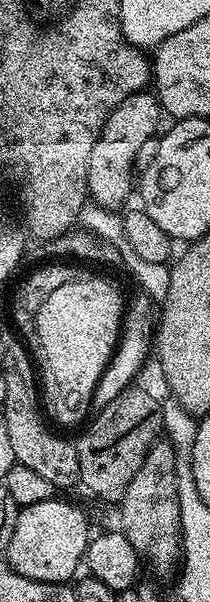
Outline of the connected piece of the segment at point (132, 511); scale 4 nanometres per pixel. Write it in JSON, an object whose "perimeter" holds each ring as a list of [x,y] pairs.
{"perimeter":[[[160,438],[152,444],[149,454],[145,454],[145,462],[141,462],[141,470],[137,470],[133,482],[129,482],[129,490],[125,498],[118,505],[117,511],[123,519],[121,531],[127,535],[129,542],[140,557],[151,560],[167,560],[171,555],[178,553],[181,548],[181,529],[179,527],[179,499],[177,498],[177,474],[181,463],[180,453],[176,451],[170,439]]]}

